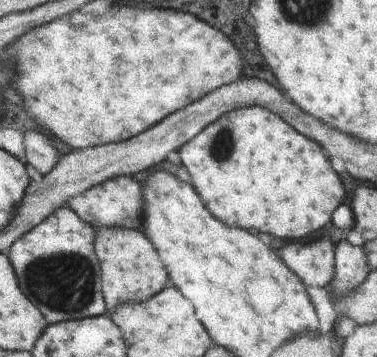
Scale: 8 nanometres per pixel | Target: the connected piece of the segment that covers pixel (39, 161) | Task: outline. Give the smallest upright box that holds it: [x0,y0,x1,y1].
[23,130,61,175]

